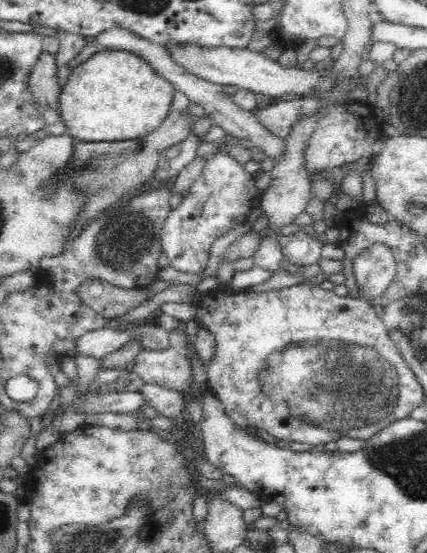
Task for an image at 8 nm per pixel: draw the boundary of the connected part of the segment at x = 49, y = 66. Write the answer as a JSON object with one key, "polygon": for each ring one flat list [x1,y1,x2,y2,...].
{"polygon":[[42,50,37,55,37,61,31,69,29,87,33,96,33,101,43,110,45,105,53,105,59,95,59,85,57,84,57,66,53,54]]}

